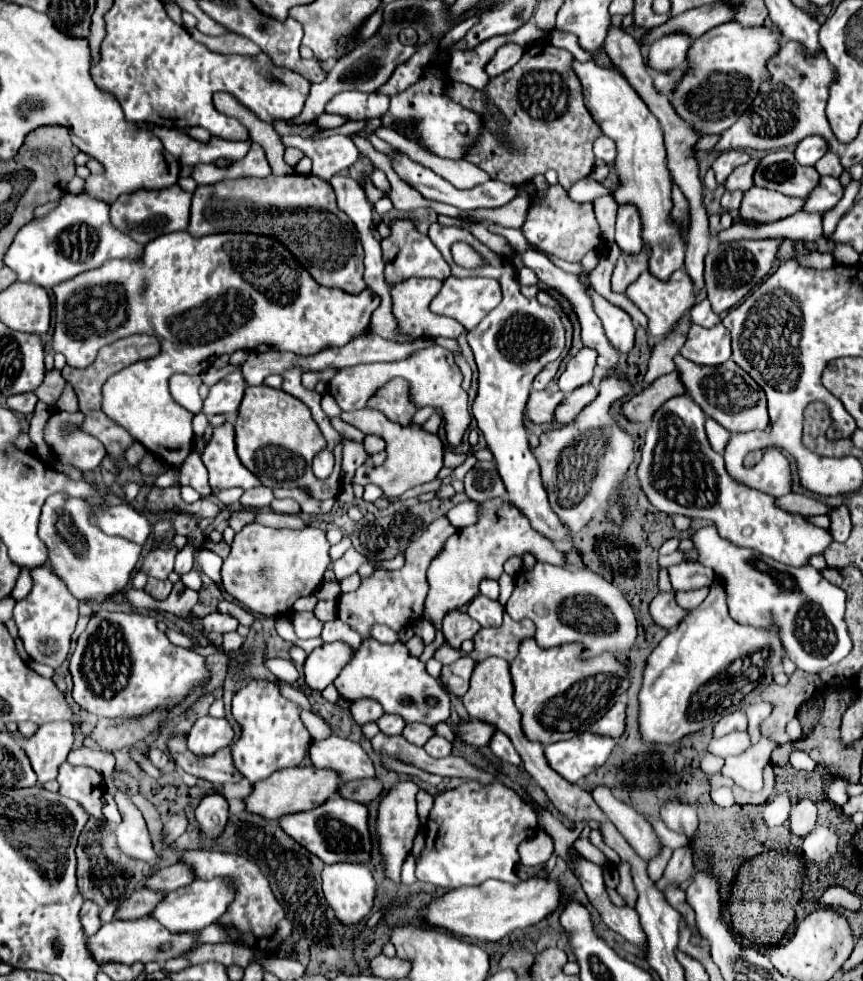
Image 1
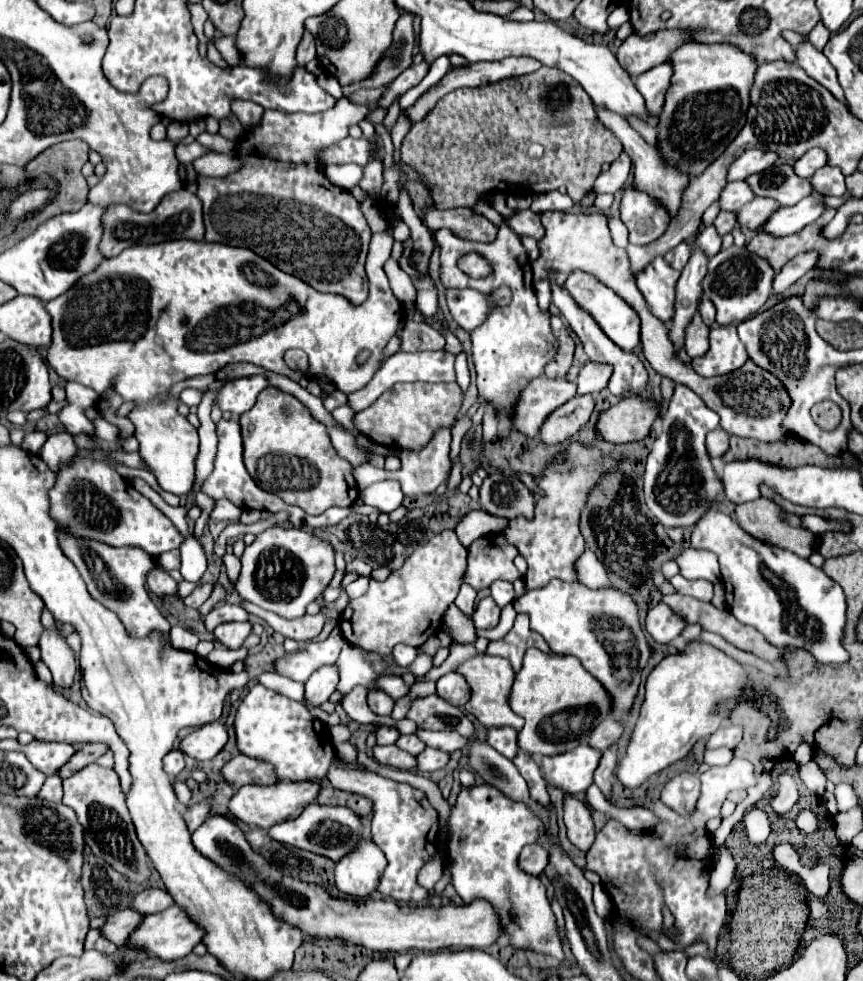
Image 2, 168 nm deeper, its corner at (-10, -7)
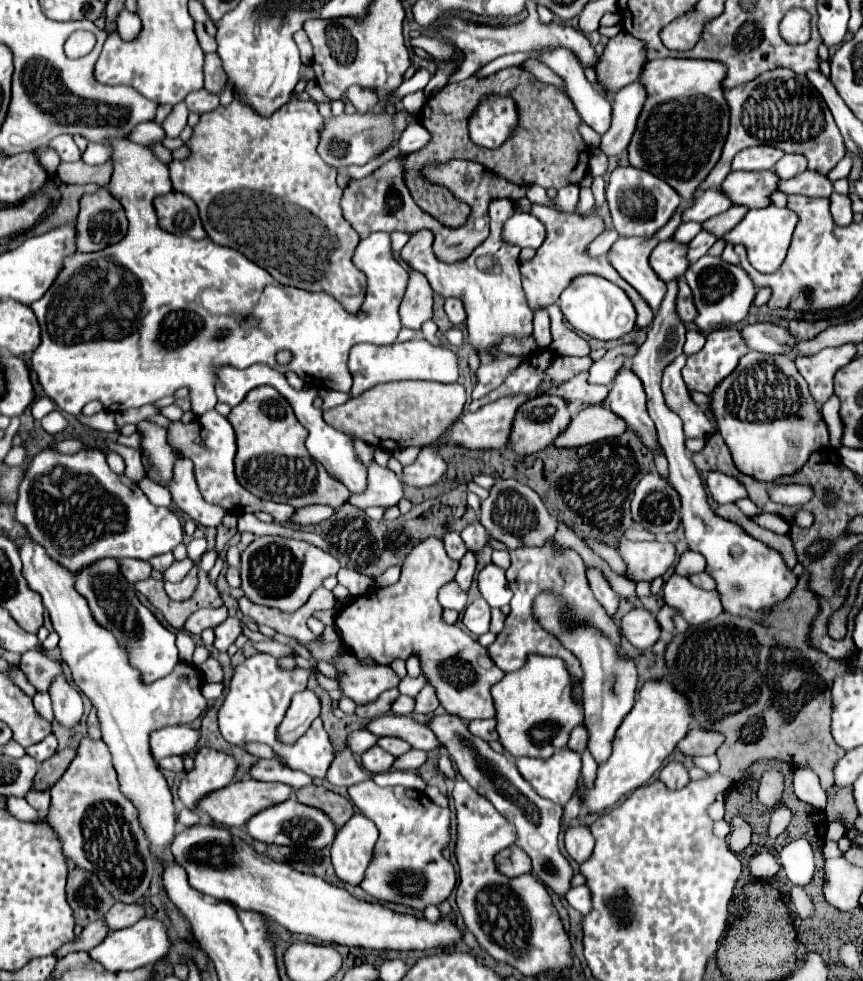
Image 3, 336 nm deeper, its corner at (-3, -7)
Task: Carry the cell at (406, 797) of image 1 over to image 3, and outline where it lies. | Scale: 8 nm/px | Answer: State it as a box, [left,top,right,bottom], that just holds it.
[347,780,457,910]

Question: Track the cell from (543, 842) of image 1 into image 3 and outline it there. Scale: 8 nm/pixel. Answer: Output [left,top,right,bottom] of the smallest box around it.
[495,846,531,878]

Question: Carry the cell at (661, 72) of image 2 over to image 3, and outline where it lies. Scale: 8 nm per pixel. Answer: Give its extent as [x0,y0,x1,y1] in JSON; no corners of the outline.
[599,80,647,156]

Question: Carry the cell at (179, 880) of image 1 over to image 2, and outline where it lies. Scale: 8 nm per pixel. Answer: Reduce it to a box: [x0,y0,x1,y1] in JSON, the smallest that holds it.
[132,888,174,916]

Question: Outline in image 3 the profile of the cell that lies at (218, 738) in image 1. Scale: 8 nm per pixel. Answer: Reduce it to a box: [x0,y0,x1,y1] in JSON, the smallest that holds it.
[151,726,201,760]

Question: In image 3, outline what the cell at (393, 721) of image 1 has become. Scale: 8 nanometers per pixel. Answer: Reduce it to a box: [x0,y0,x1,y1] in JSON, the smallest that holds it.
[347,730,379,754]

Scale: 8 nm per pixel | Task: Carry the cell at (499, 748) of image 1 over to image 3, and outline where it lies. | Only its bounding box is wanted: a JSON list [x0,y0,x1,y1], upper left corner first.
[469,720,499,742]

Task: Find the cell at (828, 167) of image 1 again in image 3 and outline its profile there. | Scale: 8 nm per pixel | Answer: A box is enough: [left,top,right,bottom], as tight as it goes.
[779,170,833,198]

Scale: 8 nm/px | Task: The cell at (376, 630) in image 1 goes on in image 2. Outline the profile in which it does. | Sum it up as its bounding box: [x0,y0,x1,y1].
[392,644,416,666]

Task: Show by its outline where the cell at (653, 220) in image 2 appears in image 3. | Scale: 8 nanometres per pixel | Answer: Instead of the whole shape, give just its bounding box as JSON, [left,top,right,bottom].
[607,166,681,238]

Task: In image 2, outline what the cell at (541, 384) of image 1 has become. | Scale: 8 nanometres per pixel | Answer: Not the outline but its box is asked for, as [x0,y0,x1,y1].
[546,316,574,376]

